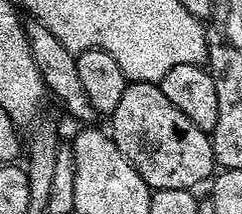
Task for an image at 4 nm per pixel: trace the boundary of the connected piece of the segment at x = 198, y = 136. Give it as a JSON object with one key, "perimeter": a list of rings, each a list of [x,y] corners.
{"perimeter":[[[128,82],[117,109],[110,113],[109,122],[109,134],[117,149],[121,149],[129,165],[141,173],[148,187],[156,191],[190,191],[198,188],[198,183],[206,184],[216,170],[210,134],[197,129],[197,125],[193,125],[193,121],[189,121],[189,117],[185,117],[185,113],[181,113],[154,83]]]}

